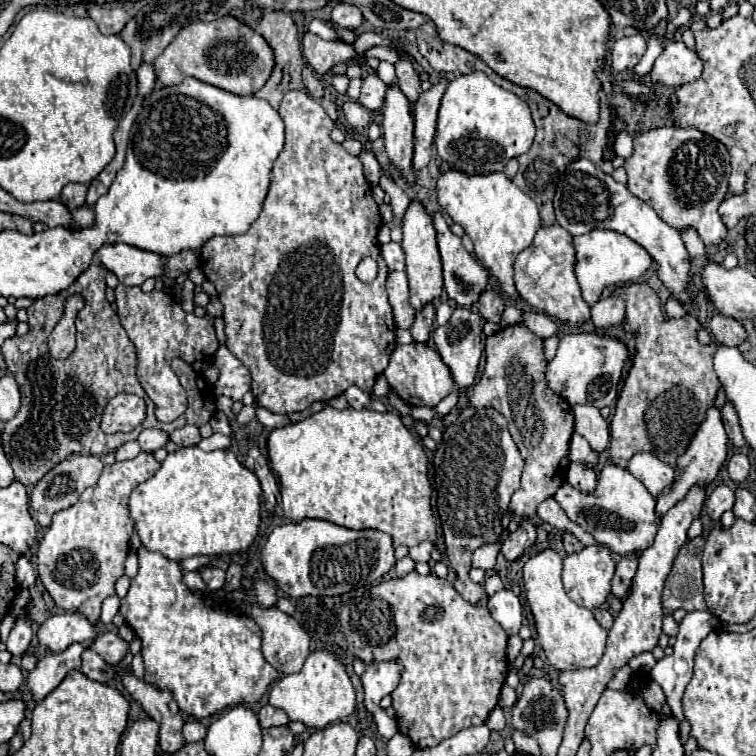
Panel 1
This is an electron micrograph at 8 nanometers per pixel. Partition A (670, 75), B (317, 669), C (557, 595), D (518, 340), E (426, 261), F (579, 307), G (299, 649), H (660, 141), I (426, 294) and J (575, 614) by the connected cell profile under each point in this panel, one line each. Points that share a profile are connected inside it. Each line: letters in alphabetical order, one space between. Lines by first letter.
A
B
C J
D
E I
F
G
H

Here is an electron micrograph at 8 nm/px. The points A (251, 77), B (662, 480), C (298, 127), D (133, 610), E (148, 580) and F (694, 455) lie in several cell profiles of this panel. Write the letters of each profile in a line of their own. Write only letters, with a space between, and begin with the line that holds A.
A
B
C
D E
F

